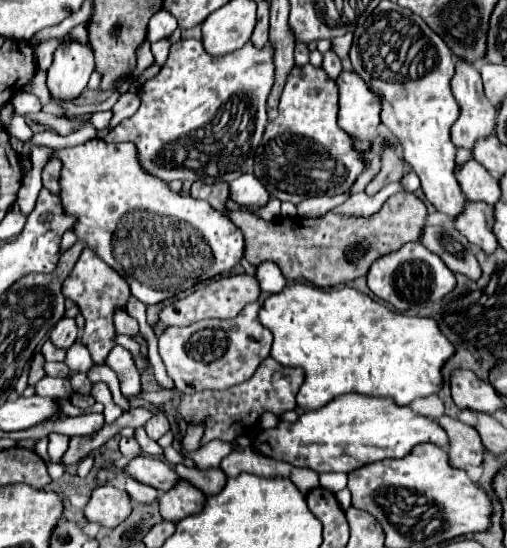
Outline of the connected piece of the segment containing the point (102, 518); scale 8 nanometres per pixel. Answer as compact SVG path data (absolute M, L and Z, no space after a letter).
M112 484L98 486L92 492L88 506L84 508L86 520L106 528L116 528L130 516L130 512L132 512L132 504L130 504L128 492L118 490Z

